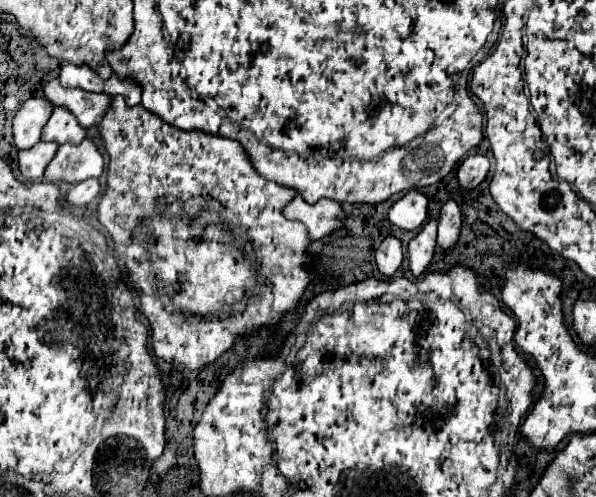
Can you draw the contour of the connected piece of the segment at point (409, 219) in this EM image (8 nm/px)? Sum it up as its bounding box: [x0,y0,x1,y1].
[388,190,428,230]

